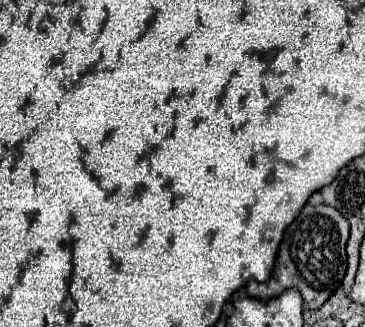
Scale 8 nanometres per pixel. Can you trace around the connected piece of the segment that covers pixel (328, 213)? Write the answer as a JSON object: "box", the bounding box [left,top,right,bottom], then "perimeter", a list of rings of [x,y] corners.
{"box":[247,204,349,310],"perimeter":[[[307,204],[301,214],[289,224],[283,234],[283,242],[279,246],[275,270],[267,282],[247,282],[247,292],[257,300],[271,300],[279,296],[283,290],[295,288],[303,296],[307,308],[317,310],[343,282],[343,274],[347,270],[347,254],[345,244],[349,238],[349,222],[341,212],[331,206]]]}

